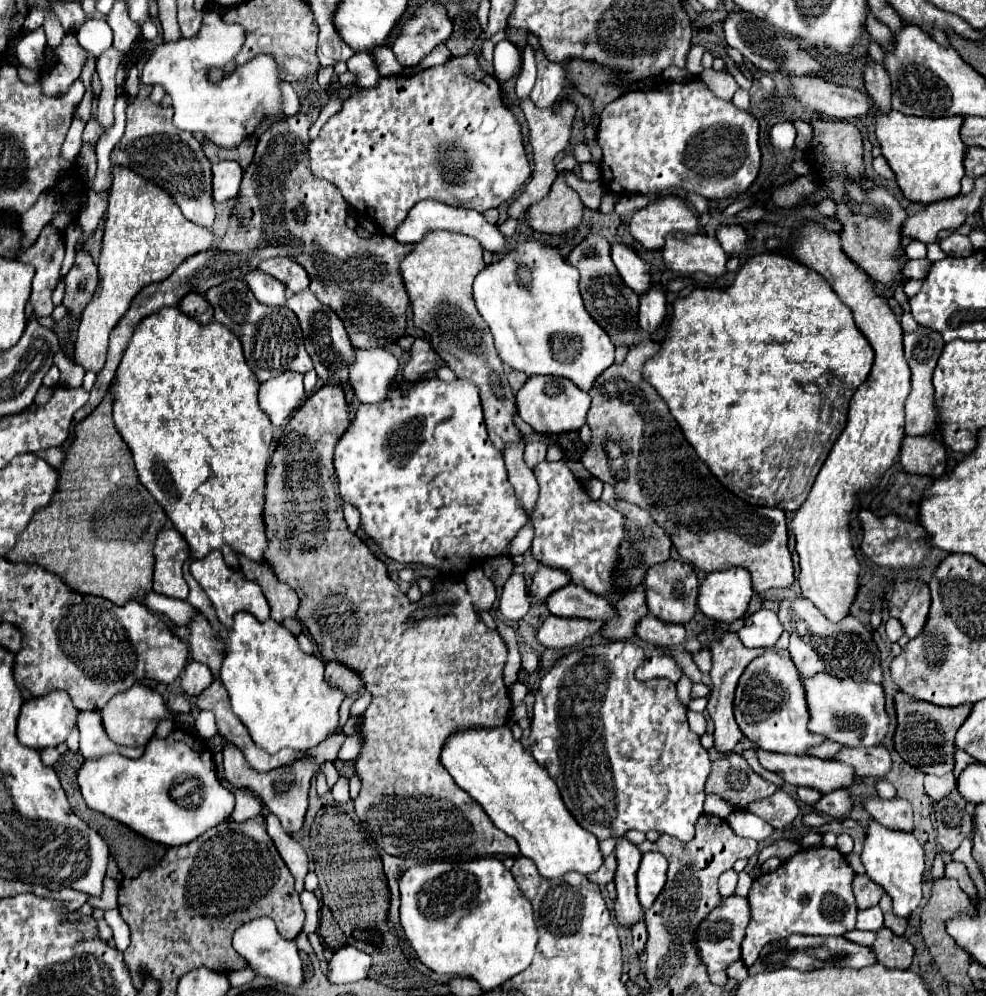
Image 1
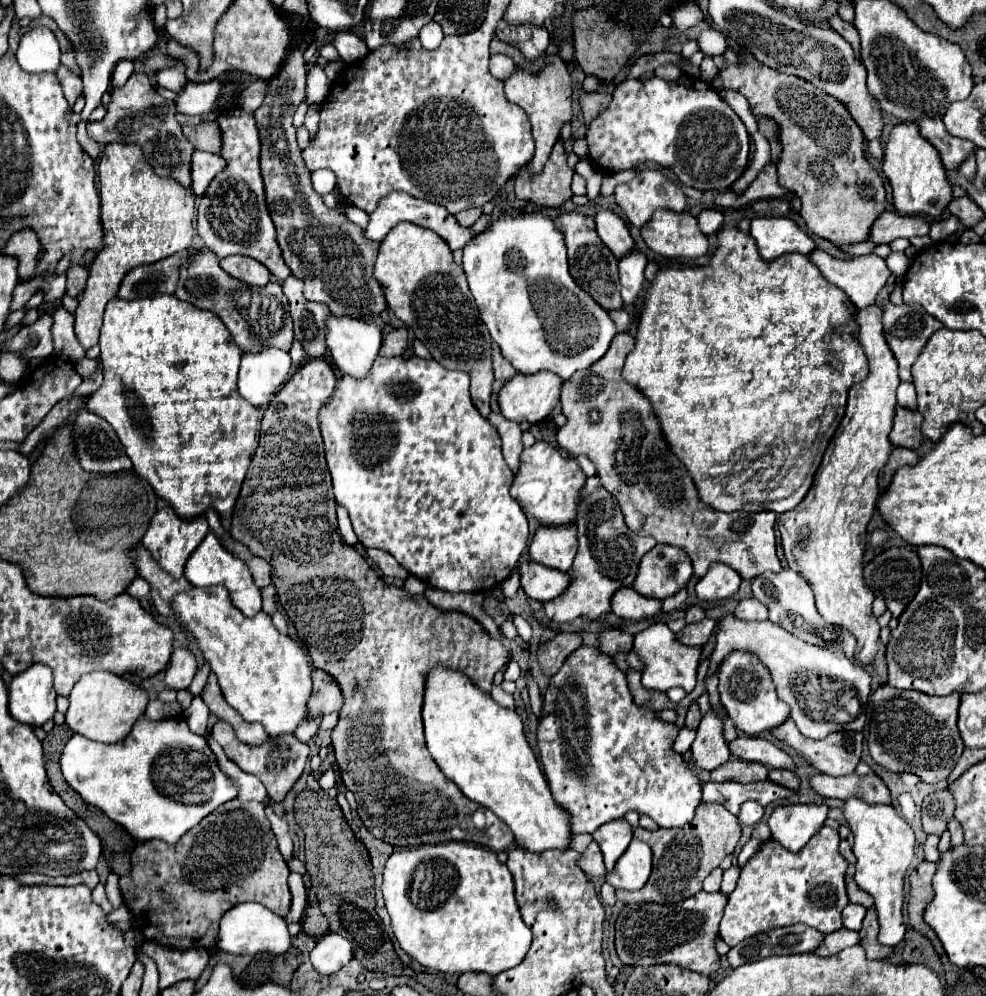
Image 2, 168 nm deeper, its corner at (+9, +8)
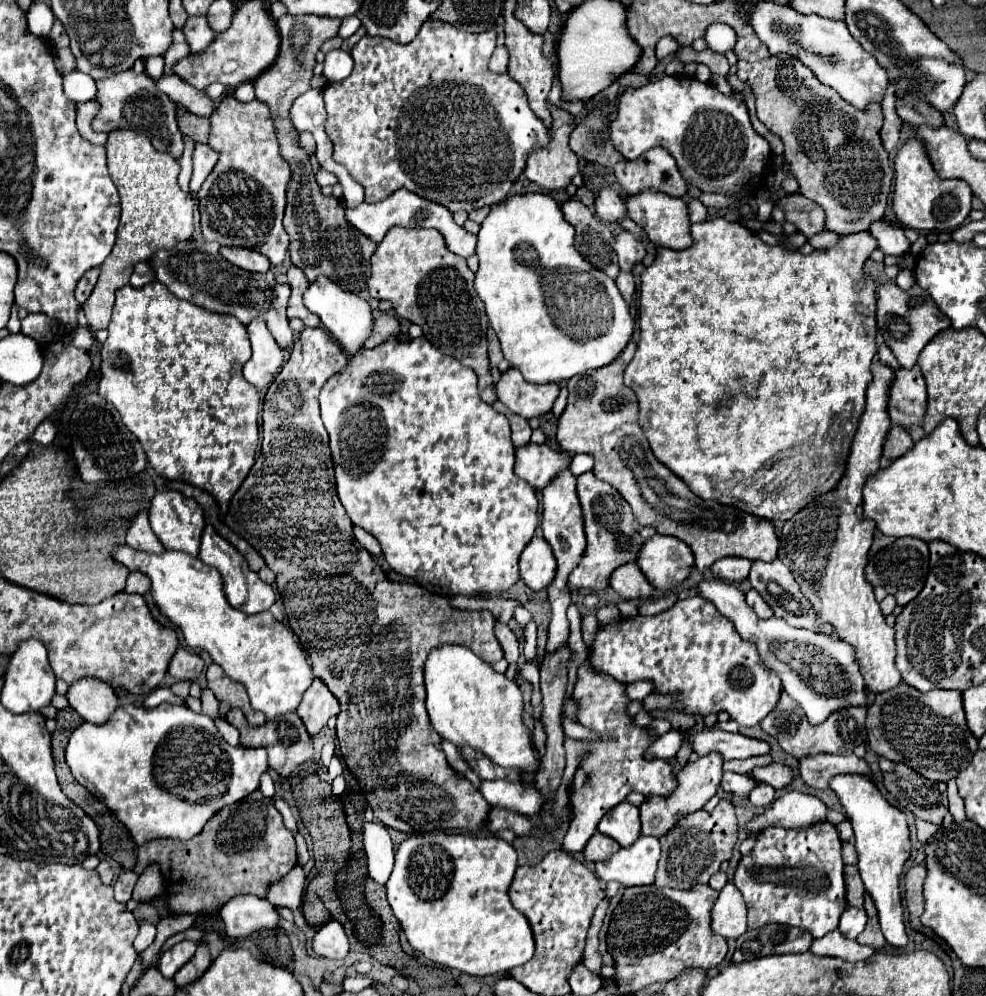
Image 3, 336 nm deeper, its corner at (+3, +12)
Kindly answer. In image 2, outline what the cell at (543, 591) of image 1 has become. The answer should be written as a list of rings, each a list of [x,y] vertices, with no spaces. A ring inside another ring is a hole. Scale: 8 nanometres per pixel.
[[[539,527],[531,545],[529,557],[545,567],[569,571],[577,553],[575,527]]]

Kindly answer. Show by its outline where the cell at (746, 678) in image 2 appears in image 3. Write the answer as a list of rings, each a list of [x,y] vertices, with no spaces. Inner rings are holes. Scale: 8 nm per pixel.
[[[691,597],[691,599],[679,599],[671,609],[645,617],[637,615],[633,619],[619,619],[617,623],[599,627],[591,653],[589,663],[595,671],[601,671],[605,675],[611,675],[619,683],[635,683],[635,681],[651,681],[653,693],[659,695],[677,695],[675,709],[685,715],[711,715],[727,711],[731,719],[735,719],[743,727],[759,725],[769,711],[777,705],[777,699],[781,695],[781,679],[777,679],[777,673],[767,669],[761,661],[757,647],[751,641],[741,639],[741,635],[735,631],[735,625],[713,607],[703,597]]]

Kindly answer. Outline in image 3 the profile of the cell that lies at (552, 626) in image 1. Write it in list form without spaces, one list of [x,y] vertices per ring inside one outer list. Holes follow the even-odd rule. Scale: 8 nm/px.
[[[593,471],[581,473],[577,477],[577,495],[583,507],[583,521],[585,521],[585,535],[587,535],[587,547],[579,561],[579,565],[569,575],[569,587],[571,589],[593,589],[601,591],[609,585],[609,575],[625,563],[633,563],[637,559],[637,553],[641,549],[641,543],[645,543],[651,535],[655,535],[655,527],[639,525],[633,519],[629,503],[615,491],[609,483],[599,481]]]

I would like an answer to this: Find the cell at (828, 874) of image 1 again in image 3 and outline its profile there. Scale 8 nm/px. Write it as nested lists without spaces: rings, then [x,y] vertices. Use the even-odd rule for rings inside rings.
[[[823,821],[803,829],[775,825],[761,829],[753,851],[741,857],[733,883],[747,903],[749,929],[759,929],[765,923],[781,923],[805,929],[815,939],[835,931],[847,907],[841,839],[835,825]]]

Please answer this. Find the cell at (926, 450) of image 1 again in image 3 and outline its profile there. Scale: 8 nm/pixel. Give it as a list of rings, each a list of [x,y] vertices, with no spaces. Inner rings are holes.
[[[919,365],[911,369],[899,367],[889,387],[887,411],[893,425],[909,427],[921,423],[927,411],[927,389]]]

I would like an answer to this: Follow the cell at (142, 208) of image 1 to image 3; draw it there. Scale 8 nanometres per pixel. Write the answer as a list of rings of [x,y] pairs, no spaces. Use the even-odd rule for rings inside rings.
[[[127,129],[111,131],[109,139],[107,139],[107,165],[109,165],[109,173],[111,173],[113,181],[117,181],[117,189],[121,195],[121,227],[117,231],[117,241],[113,245],[111,255],[101,265],[99,281],[97,281],[91,297],[83,303],[83,313],[85,313],[89,327],[93,331],[107,329],[109,319],[111,319],[113,301],[115,301],[115,291],[129,283],[135,263],[151,259],[151,255],[157,249],[169,249],[169,247],[175,247],[179,241],[187,241],[193,233],[193,197],[183,193],[177,185],[179,161],[173,159],[169,153],[159,153],[151,145],[151,139],[147,135],[127,131]]]

